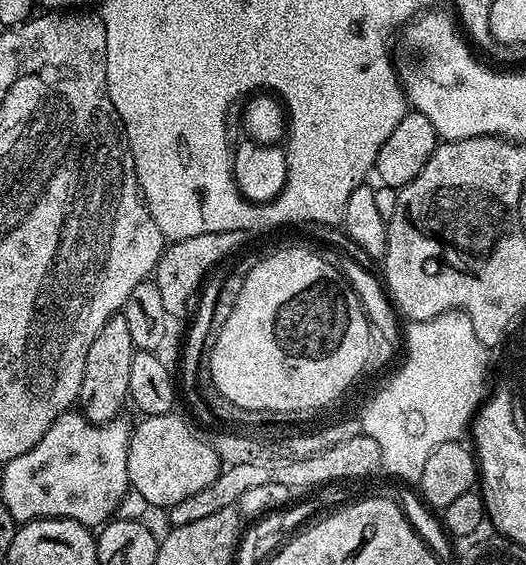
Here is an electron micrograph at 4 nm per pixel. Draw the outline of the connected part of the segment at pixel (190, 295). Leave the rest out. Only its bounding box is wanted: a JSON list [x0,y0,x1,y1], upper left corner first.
[153,231,249,319]

